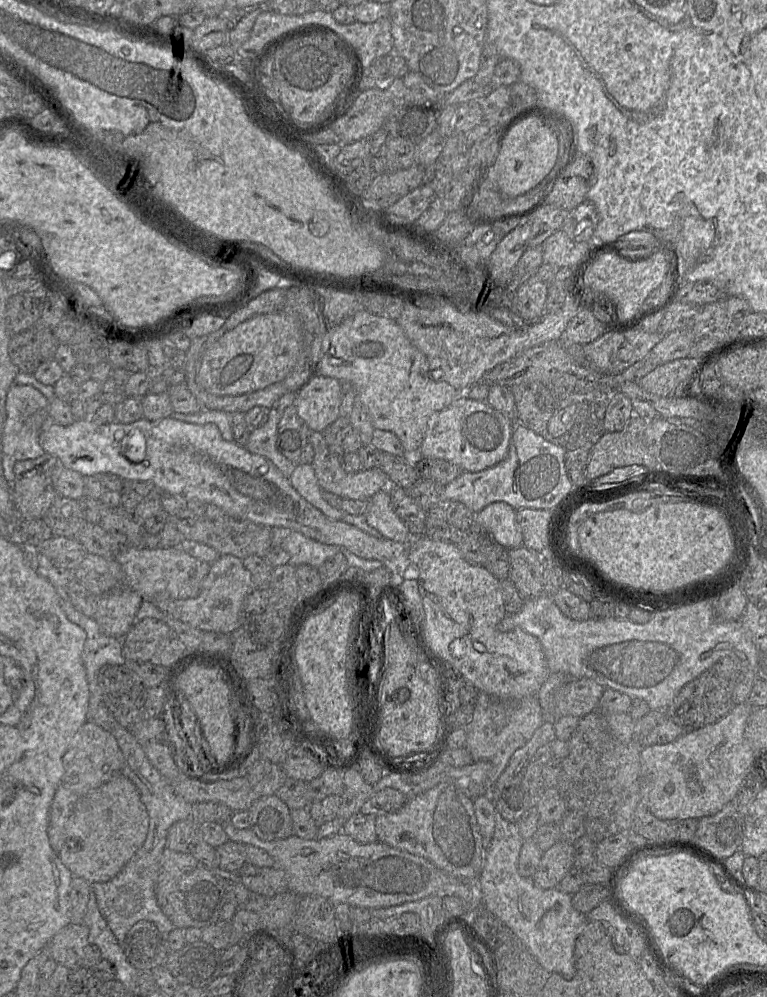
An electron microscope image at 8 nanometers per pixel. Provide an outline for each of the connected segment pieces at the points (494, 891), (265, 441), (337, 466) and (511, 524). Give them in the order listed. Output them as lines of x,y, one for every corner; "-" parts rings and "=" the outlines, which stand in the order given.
495,811
495,830
492,838
486,841
482,871
475,883
475,893
481,905
501,924
507,926
513,935
527,948
546,973
558,973
570,980
575,975
574,948
576,939
587,924
587,914
577,911
572,905
572,895
558,888
542,889
531,877
523,877
518,872
518,858
524,839
516,822
510,822
=
270,408
267,421
250,432
245,447
250,452
269,459
286,478
290,478
296,465
276,448
277,427
281,414
277,409
=
311,431
308,442
313,445
312,467
322,490
342,499
366,503
375,493
388,488
388,477
379,467
346,472
341,466
340,456
330,451
321,432
=
503,501
493,502
475,514
475,522
488,530
507,549
523,545
523,536
516,521
516,510

